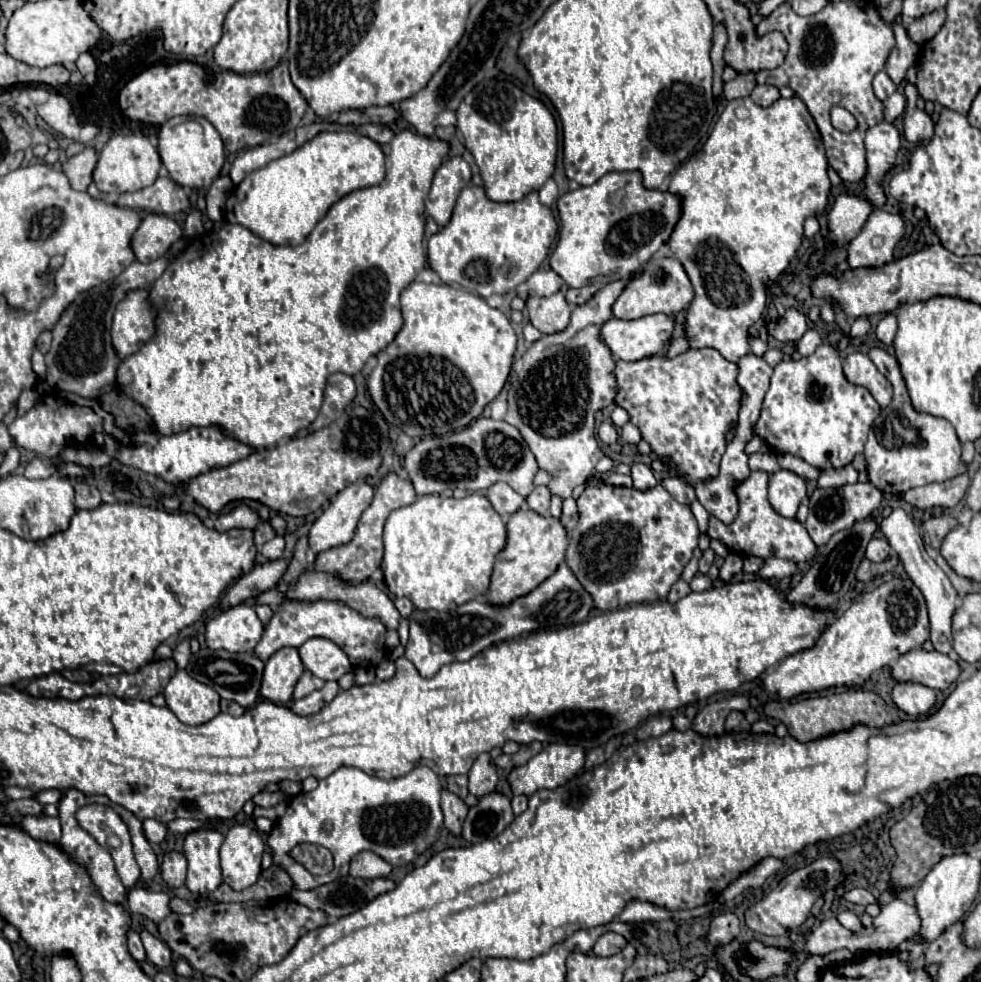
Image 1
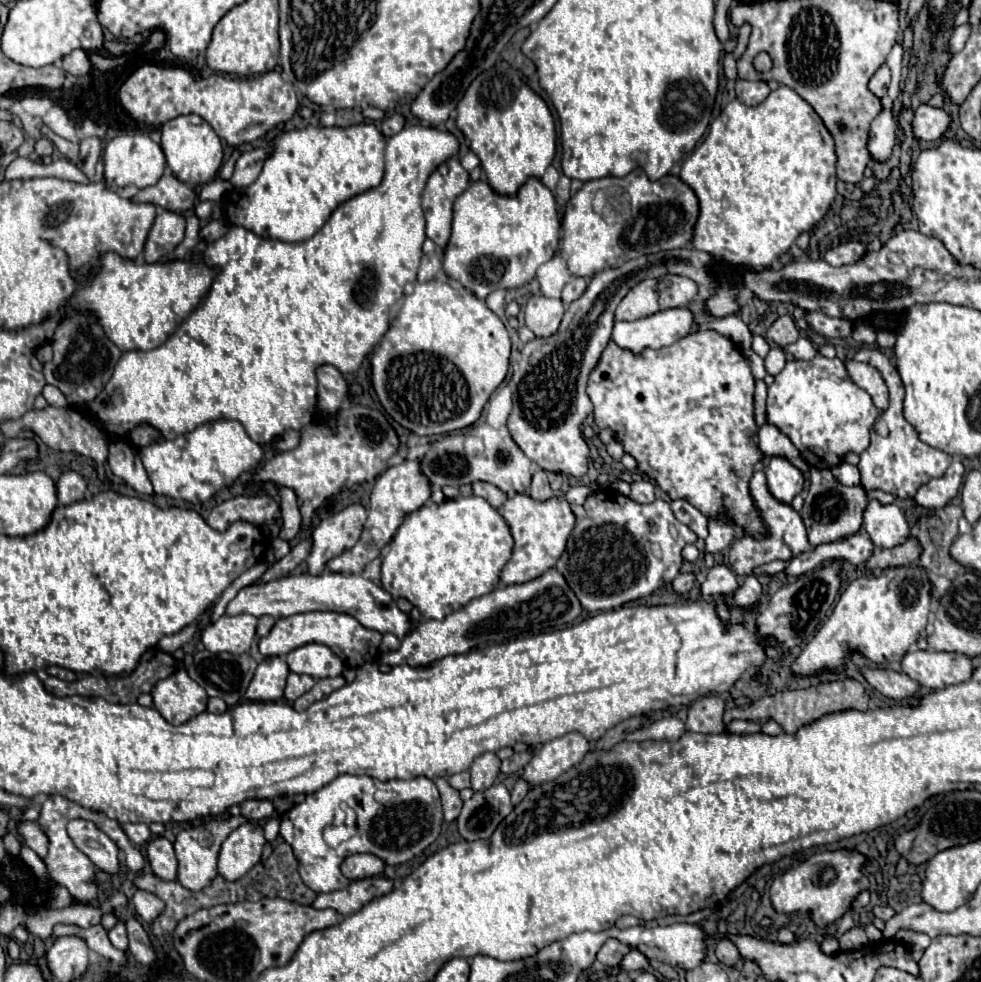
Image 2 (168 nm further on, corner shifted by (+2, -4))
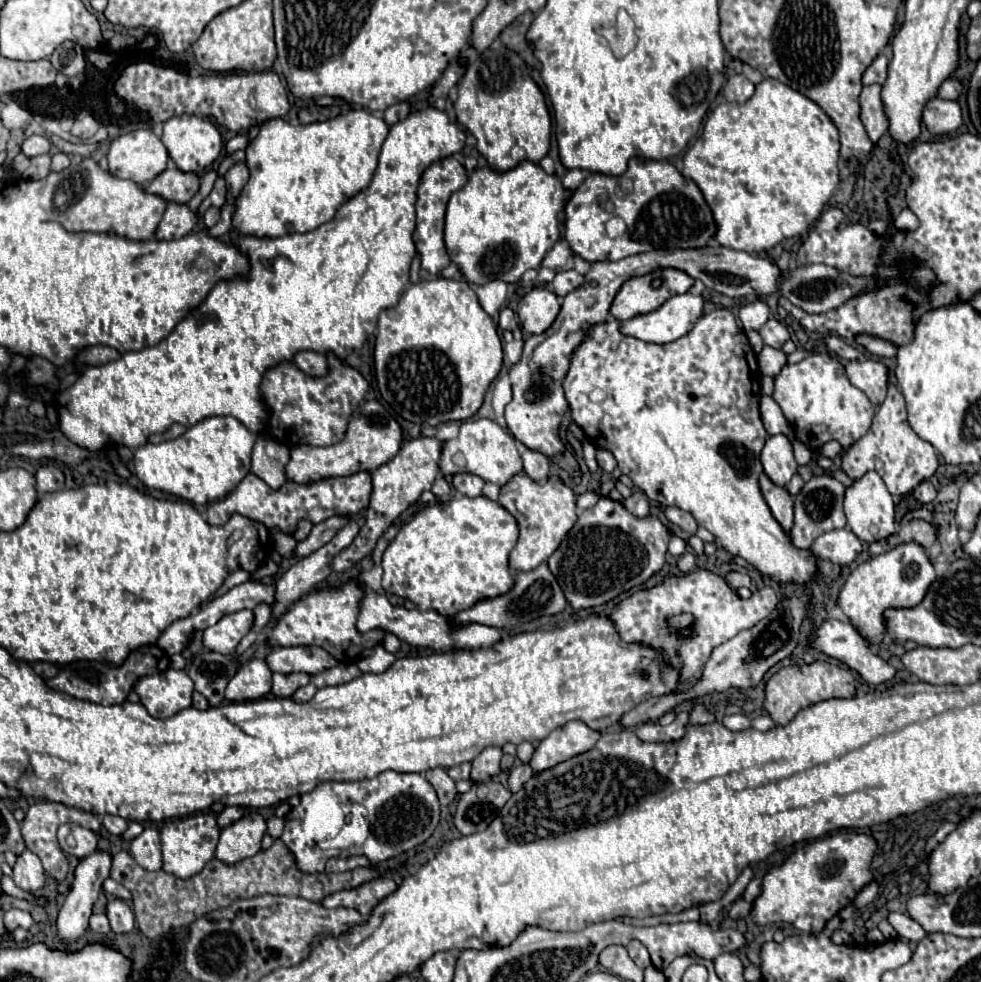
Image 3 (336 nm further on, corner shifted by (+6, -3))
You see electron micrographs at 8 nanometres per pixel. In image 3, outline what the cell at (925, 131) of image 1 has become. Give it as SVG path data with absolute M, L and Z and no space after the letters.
M930 99L922 111L922 123L932 135L944 135L956 131L962 123L962 111L956 101L944 99Z

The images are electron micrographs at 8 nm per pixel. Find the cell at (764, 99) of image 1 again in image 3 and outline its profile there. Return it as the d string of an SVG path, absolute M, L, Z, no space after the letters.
M734 75L726 81L724 85L724 97L728 101L734 101L734 103L746 103L754 91L756 91L756 85L752 81L748 81L744 75Z

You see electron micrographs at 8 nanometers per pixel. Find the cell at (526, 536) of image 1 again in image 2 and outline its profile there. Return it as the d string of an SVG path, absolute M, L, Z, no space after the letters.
M526 492L508 496L508 500L502 504L500 512L506 518L506 522L512 530L512 536L514 536L512 558L506 562L506 566L500 574L500 580L504 584L528 582L528 580L534 580L540 574L544 574L548 568L552 568L558 562L558 558L562 556L562 552L566 548L566 540L576 522L566 498L550 498L550 500L538 502L538 500L532 500L532 496L528 496Z

